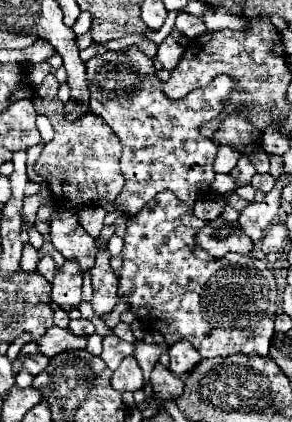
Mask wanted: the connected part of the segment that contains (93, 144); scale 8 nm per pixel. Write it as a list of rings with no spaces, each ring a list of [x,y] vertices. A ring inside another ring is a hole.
[[[49,73],[45,77],[43,85],[39,89],[35,89],[35,95],[31,99],[35,105],[35,111],[47,115],[55,129],[55,137],[45,145],[43,153],[39,155],[39,159],[35,163],[35,171],[41,177],[45,177],[45,181],[49,183],[49,191],[53,195],[55,207],[61,207],[61,209],[77,215],[85,207],[97,207],[99,199],[107,199],[107,201],[117,199],[117,195],[125,183],[121,169],[119,169],[121,143],[119,143],[119,137],[115,135],[115,131],[111,131],[111,127],[107,127],[107,123],[103,123],[103,119],[99,119],[99,115],[87,113],[75,121],[67,121],[65,111],[63,111],[65,105],[57,97],[57,89],[59,89],[59,83]],[[95,155],[99,155],[99,171],[97,171]]]

